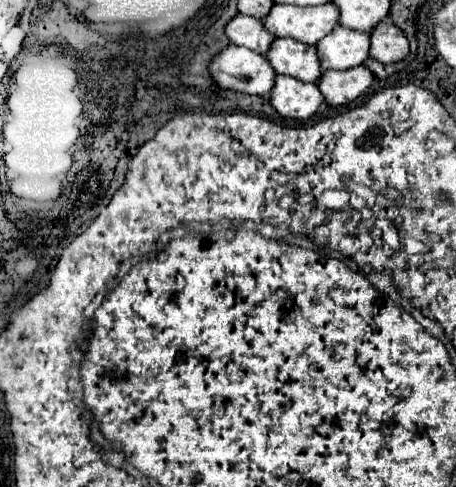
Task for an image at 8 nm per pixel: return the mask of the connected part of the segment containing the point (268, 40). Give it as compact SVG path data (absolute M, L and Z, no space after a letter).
M242 14L234 16L226 24L226 36L230 38L232 44L250 48L260 54L264 54L274 40L274 36L264 30L262 20L256 20L252 16L242 16Z

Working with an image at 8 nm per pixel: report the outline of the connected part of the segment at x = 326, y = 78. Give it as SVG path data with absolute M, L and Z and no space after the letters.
M356 66L340 72L322 72L318 78L318 90L324 94L324 102L330 106L342 106L356 100L372 82L372 74L364 66Z

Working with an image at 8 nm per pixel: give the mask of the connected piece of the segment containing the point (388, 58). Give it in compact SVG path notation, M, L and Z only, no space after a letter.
M380 22L370 32L370 58L382 64L394 64L408 56L408 40L402 30L390 22Z

